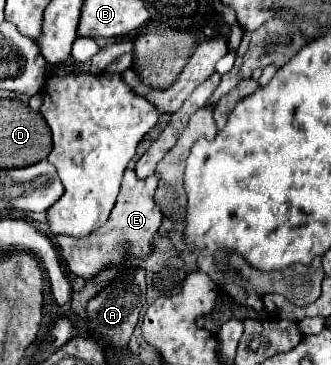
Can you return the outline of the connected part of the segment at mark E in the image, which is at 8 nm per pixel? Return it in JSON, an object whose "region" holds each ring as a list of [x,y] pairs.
{"region":[[[126,171],[122,177],[122,187],[118,201],[110,213],[110,219],[106,221],[104,227],[98,231],[82,237],[82,239],[70,239],[70,237],[56,237],[62,257],[68,265],[68,269],[82,277],[82,279],[94,279],[98,277],[106,267],[110,265],[120,265],[130,257],[146,259],[154,247],[154,235],[162,223],[162,213],[160,207],[154,203],[154,191],[158,187],[158,177],[150,175],[146,179],[136,179],[134,171]]]}

